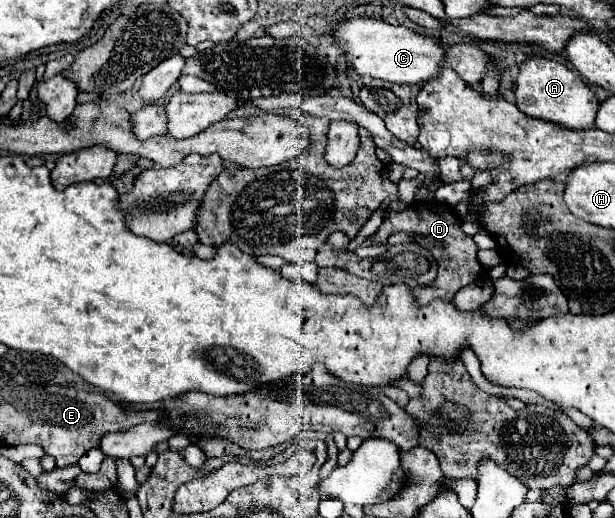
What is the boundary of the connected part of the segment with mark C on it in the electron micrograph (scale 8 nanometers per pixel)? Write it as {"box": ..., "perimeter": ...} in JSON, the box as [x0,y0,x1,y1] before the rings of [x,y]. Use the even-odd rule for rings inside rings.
{"box":[333,17,443,83],"perimeter":[[[357,17],[339,23],[333,29],[333,39],[339,43],[347,63],[357,75],[369,75],[389,83],[425,83],[437,75],[443,59],[443,49],[433,37],[419,35],[405,27],[393,27],[371,17]]]}

